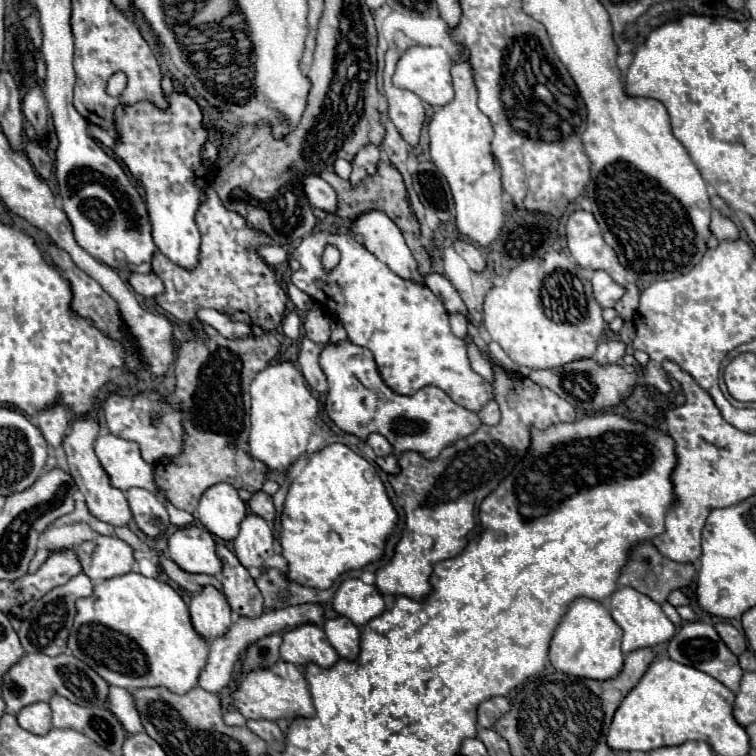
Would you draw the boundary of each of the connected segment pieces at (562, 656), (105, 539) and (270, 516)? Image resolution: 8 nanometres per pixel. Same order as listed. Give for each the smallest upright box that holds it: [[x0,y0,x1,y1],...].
[[550,598,624,680],[72,536,134,580],[248,492,276,520]]

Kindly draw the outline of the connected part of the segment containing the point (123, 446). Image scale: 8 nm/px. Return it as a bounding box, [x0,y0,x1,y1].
[94,434,160,496]

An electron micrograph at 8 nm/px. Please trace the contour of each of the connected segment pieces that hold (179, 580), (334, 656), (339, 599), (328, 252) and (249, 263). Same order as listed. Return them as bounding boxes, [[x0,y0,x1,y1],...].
[[156,552,220,592],[280,624,340,668],[334,578,384,626],[322,244,340,272],[152,188,288,332]]

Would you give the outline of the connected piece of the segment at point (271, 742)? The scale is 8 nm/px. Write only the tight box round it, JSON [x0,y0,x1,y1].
[246,720,284,754]

